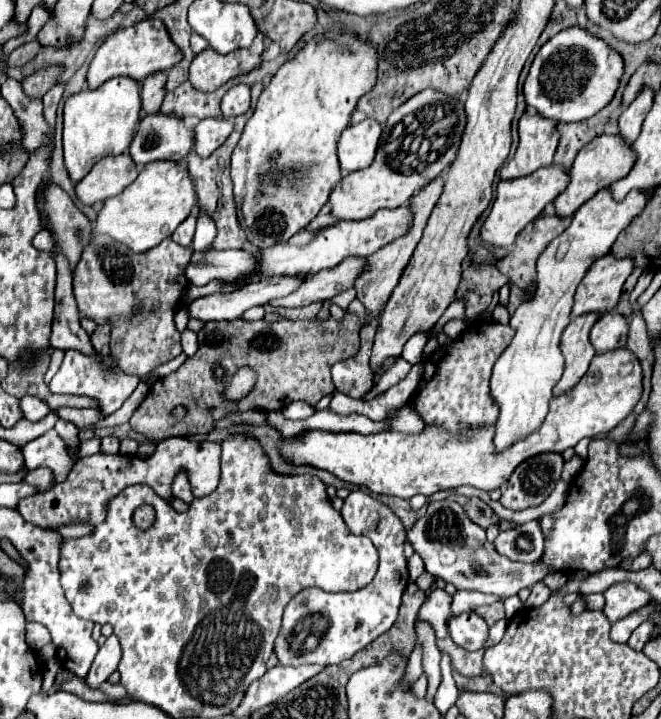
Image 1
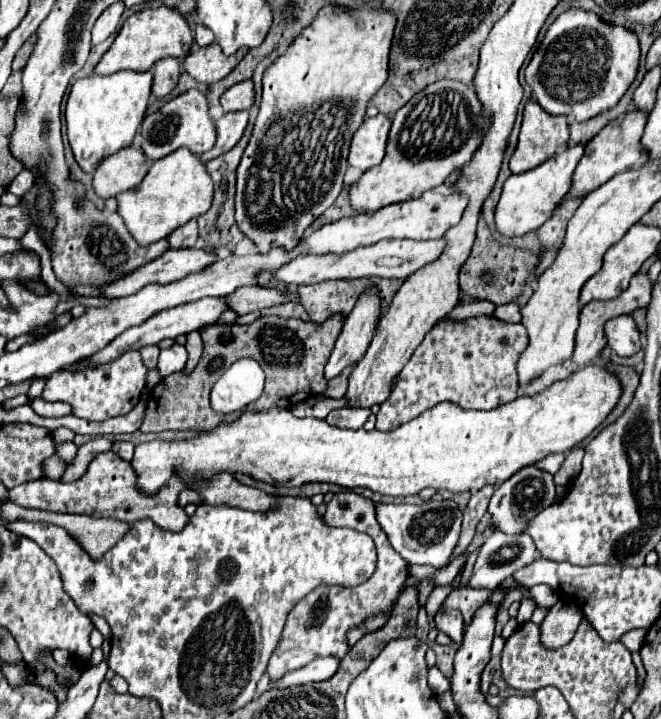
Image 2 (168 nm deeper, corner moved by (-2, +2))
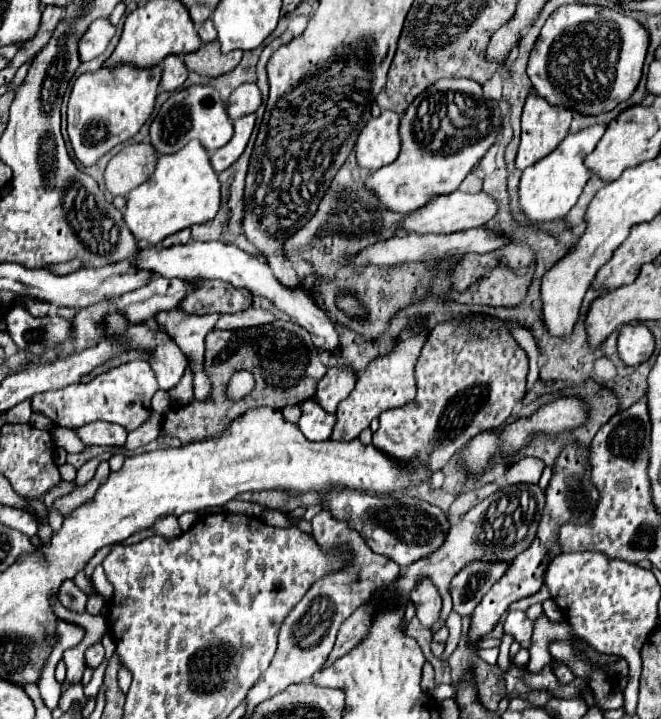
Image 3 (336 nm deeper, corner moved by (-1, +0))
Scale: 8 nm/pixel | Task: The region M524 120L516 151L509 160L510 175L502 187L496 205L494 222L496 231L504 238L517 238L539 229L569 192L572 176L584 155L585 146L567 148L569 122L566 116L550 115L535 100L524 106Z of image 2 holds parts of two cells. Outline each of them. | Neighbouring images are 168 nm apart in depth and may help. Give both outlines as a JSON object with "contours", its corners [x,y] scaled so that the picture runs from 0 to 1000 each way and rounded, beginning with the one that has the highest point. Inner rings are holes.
{"contours":[[[[800,139],[793,147],[793,167],[790,168],[788,182],[782,197],[781,210],[770,223],[770,235],[775,242],[794,241],[820,229],[823,224],[838,218],[841,213],[858,206],[861,196],[861,170],[856,161],[832,160],[809,139]]],[[[885,203],[850,206],[838,218],[809,235],[772,243],[759,260],[759,271],[750,285],[747,309],[750,321],[762,331],[782,331],[815,318],[861,267],[865,245],[884,216]]]]}

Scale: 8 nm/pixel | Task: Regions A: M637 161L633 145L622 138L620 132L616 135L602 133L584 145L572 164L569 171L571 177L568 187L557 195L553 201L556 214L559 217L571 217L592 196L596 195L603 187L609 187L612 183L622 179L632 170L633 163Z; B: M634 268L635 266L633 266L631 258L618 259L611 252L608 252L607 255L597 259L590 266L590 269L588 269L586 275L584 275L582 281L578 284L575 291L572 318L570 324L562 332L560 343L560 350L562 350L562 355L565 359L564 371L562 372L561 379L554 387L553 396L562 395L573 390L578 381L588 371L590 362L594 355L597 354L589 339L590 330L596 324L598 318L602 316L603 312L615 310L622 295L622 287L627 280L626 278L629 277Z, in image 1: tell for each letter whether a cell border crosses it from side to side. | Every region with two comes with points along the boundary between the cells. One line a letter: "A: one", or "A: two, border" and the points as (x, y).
A: one
B: two, border (602, 312), (591, 310), (572, 317)

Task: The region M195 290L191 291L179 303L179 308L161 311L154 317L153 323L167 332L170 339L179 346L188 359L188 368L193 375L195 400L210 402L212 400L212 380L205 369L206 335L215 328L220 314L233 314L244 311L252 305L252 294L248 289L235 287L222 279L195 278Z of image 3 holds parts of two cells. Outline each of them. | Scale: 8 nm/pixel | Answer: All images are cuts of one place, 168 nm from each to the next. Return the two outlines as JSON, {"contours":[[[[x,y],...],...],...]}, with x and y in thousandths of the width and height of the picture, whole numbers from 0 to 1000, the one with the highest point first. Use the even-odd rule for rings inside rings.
{"contours":[[[[295,387],[292,395],[295,403],[271,421],[280,435],[352,437],[381,424],[381,409],[375,402],[356,399],[336,388]]],[[[272,428],[257,433],[244,433],[233,441],[231,449],[253,462],[257,471],[271,481],[284,499],[284,512],[292,522],[292,538],[295,556],[318,559],[321,556],[321,529],[316,529],[315,517],[310,513],[312,466],[325,456],[333,437],[295,438],[280,435]]]]}

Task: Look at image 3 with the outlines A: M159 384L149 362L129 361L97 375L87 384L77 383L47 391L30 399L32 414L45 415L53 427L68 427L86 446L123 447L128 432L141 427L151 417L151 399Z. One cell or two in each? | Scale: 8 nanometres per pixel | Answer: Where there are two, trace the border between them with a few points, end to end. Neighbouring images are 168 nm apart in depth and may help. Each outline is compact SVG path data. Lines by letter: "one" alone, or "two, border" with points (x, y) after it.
A: two, border (73, 429), (88, 422), (106, 419), (120, 424), (128, 431)

